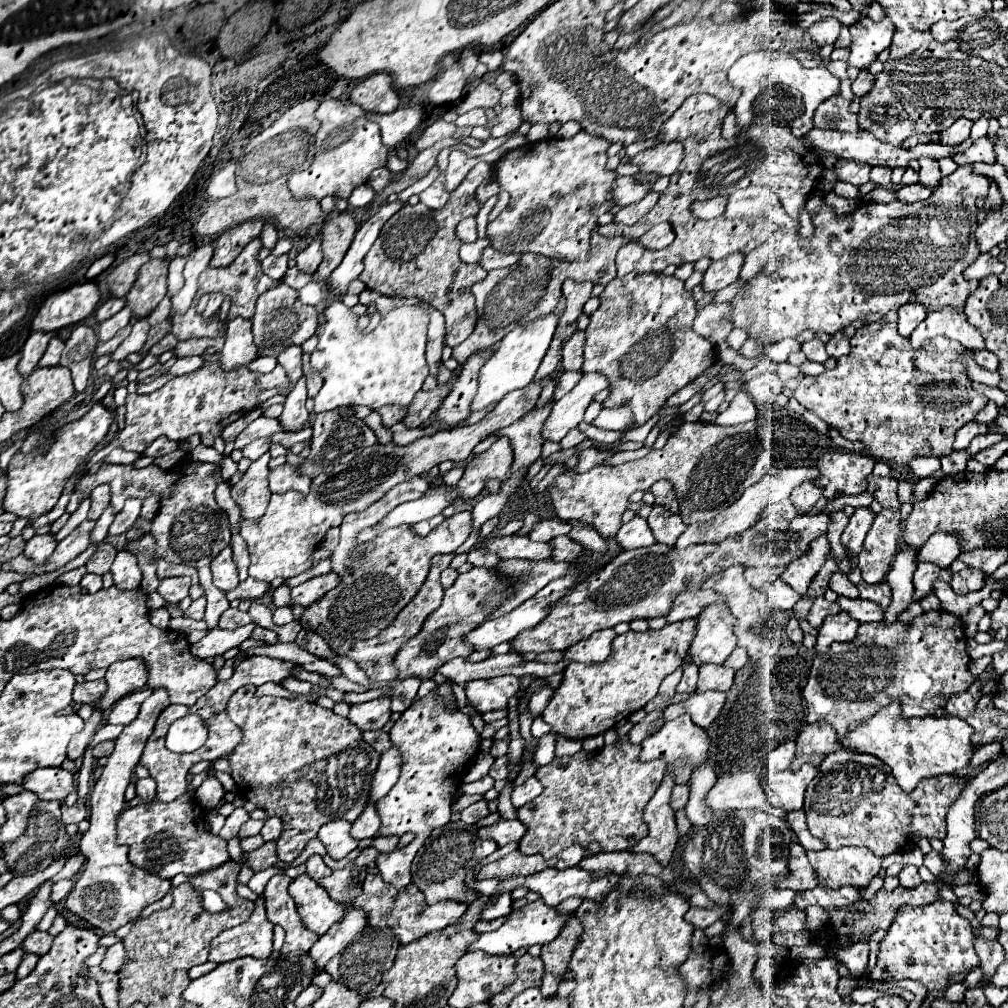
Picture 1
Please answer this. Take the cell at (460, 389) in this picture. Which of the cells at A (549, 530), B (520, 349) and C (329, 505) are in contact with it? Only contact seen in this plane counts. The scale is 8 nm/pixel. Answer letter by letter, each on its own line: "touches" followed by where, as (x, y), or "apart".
A: apart
B: touches (478, 379)
C: touches (454, 426)

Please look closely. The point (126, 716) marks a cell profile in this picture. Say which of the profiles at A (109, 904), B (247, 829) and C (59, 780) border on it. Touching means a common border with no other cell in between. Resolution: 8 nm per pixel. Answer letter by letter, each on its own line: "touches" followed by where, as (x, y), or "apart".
A: touches (139, 709)
B: apart
C: apart

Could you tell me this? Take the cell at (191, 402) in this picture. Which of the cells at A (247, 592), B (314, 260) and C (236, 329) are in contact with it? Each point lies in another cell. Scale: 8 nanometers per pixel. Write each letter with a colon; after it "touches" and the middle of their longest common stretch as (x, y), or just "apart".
A: apart
B: apart
C: touches (230, 370)

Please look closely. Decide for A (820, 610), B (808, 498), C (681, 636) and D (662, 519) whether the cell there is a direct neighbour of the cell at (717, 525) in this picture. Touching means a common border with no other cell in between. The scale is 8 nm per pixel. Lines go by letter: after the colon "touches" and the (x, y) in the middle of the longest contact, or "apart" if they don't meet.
A: apart
B: touches (799, 484)
C: apart
D: touches (679, 535)

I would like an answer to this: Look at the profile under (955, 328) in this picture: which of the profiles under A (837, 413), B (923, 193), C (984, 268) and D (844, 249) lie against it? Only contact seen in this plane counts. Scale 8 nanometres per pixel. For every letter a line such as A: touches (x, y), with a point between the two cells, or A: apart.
A: touches (934, 338)
B: apart
C: apart
D: touches (946, 306)

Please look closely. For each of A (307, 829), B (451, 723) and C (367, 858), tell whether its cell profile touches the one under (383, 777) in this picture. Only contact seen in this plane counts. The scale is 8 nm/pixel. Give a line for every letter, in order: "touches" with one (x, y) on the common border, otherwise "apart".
A: touches (371, 779)
B: touches (398, 774)
C: apart

